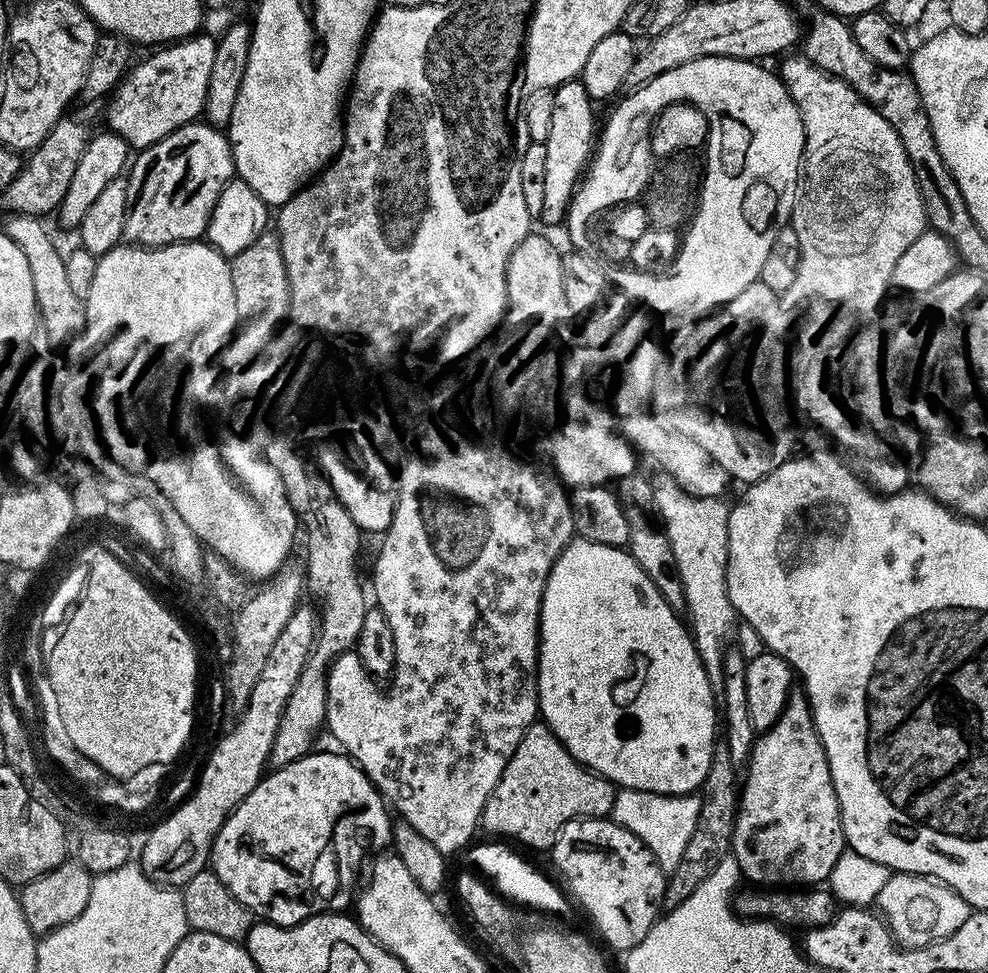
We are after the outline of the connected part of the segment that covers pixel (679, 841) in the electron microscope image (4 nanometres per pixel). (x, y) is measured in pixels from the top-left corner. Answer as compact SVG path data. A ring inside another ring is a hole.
M620 788L614 798L610 818L618 826L630 830L630 834L644 843L660 863L660 869L670 874L682 862L682 854L686 854L686 842L690 842L690 834L694 834L694 822L698 822L700 796L663 796L646 790Z

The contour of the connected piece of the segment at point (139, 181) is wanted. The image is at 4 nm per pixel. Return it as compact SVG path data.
M193 122L182 126L178 130L171 132L166 138L162 138L158 143L152 144L139 153L140 156L131 161L130 171L126 179L128 189L126 190L126 222L124 223L124 240L129 244L134 244L142 248L161 248L167 244L182 244L185 240L200 240L207 233L210 214L214 208L214 202L218 200L218 194L222 194L224 185L233 179L236 164L232 161L232 144L228 141L227 135L221 129L215 128L213 124L207 122Z

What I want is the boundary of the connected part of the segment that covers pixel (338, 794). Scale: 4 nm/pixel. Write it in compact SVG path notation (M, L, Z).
M313 750L307 756L298 758L281 768L269 771L256 783L254 790L250 790L250 794L246 794L246 798L242 798L241 804L236 805L234 811L226 818L226 822L220 827L218 834L214 838L210 857L211 871L215 872L216 877L224 883L226 890L230 890L234 894L234 898L238 898L238 902L245 904L261 921L276 924L280 928L293 928L294 925L310 919L311 916L343 913L347 909L344 907L348 903L348 907L353 903L354 893L358 888L356 879L360 876L360 867L363 866L364 859L371 852L376 852L375 854L383 853L392 844L394 820L386 807L384 797L376 791L368 775L356 765L351 756L341 754L339 751L336 752Z

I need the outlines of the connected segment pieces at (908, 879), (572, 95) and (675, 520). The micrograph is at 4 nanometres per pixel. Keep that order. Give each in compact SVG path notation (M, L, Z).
M892 874L877 894L875 903L895 943L905 948L925 948L936 940L945 940L970 915L968 903L953 888L926 876Z
M579 78L559 84L554 90L554 115L550 134L546 134L546 175L542 210L539 219L548 224L560 224L568 216L568 207L581 183L598 134L597 105L586 94L586 86Z
M671 478L657 479L656 508L662 521L664 533L668 536L670 550L674 550L674 562L678 566L680 581L684 587L684 597L688 603L687 619L690 621L690 631L696 641L698 652L704 652L704 659L708 660L706 674L712 672L710 686L716 684L720 688L720 680L724 677L724 650L729 645L730 637L738 623L736 609L732 607L728 597L728 513L729 505L718 496L693 496L685 492L675 480Z

